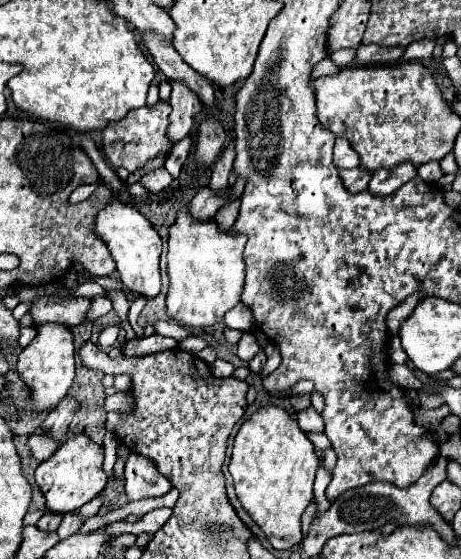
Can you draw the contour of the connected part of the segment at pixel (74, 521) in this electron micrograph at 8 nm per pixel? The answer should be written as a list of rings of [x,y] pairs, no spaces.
[[[67,513],[67,515],[63,515],[63,521],[61,521],[59,529],[57,529],[57,535],[59,535],[61,539],[67,539],[69,535],[77,533],[77,531],[83,527],[83,523],[85,523],[85,519],[83,519],[81,515]]]

